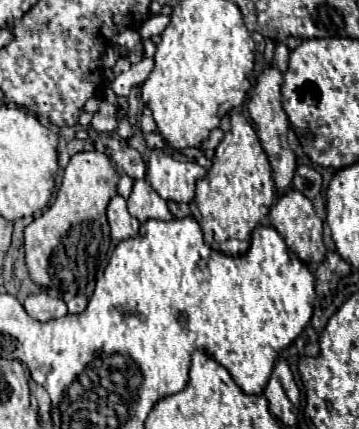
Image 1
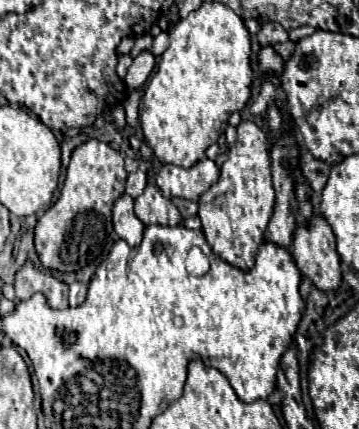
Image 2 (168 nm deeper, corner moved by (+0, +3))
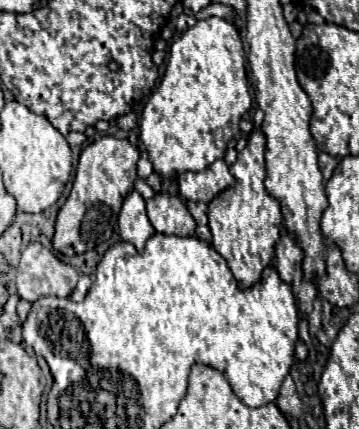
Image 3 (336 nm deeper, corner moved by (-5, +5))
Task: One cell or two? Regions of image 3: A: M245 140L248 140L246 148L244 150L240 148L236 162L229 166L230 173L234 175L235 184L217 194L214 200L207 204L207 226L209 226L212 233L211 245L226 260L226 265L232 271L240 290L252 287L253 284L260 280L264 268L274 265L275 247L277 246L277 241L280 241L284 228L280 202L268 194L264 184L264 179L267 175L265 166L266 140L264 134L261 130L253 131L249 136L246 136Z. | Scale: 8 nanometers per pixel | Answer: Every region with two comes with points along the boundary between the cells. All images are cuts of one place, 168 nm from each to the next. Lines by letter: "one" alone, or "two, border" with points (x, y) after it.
A: one

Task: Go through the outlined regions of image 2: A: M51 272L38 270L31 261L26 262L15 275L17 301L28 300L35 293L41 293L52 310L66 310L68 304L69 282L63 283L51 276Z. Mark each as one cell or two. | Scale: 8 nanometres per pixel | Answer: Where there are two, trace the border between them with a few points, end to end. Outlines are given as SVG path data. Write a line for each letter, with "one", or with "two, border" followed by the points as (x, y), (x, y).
A: one

